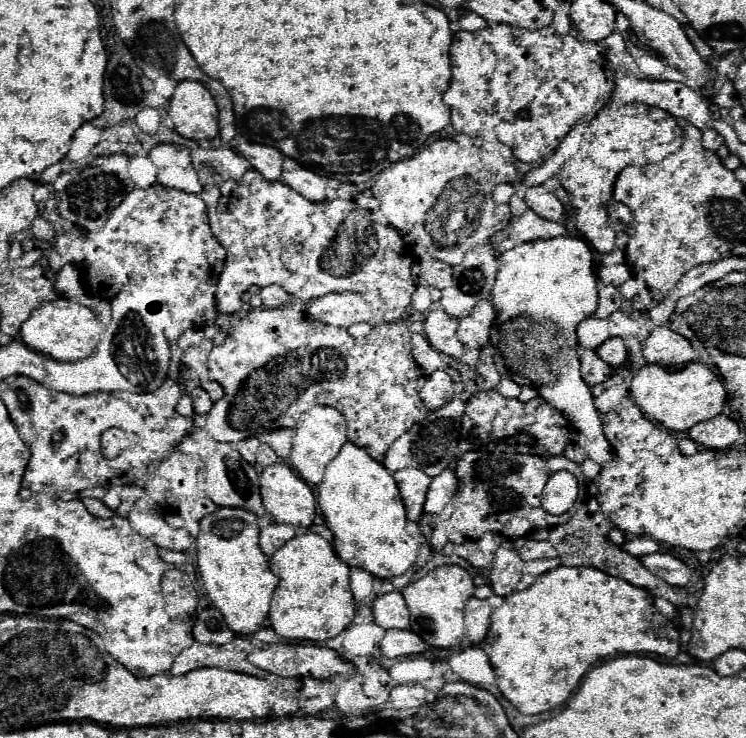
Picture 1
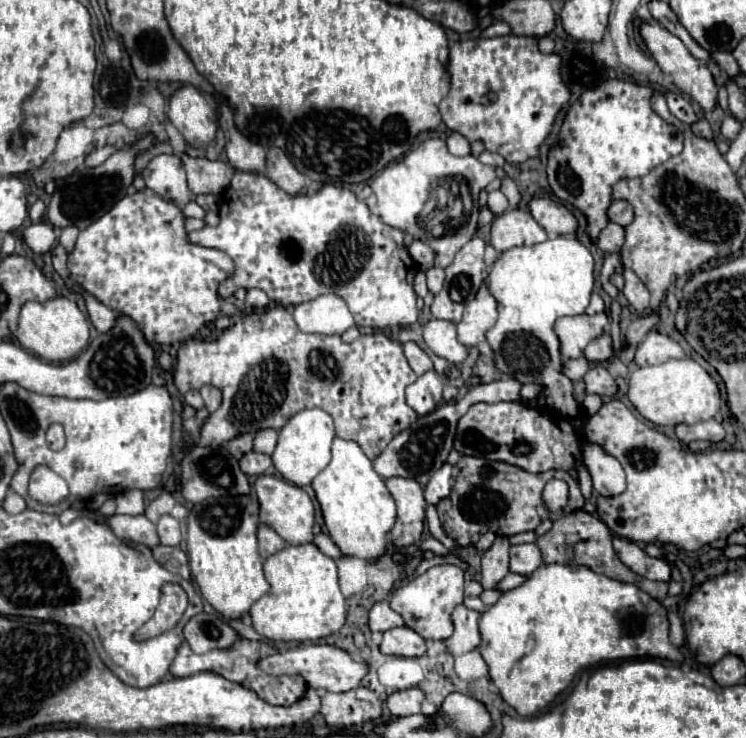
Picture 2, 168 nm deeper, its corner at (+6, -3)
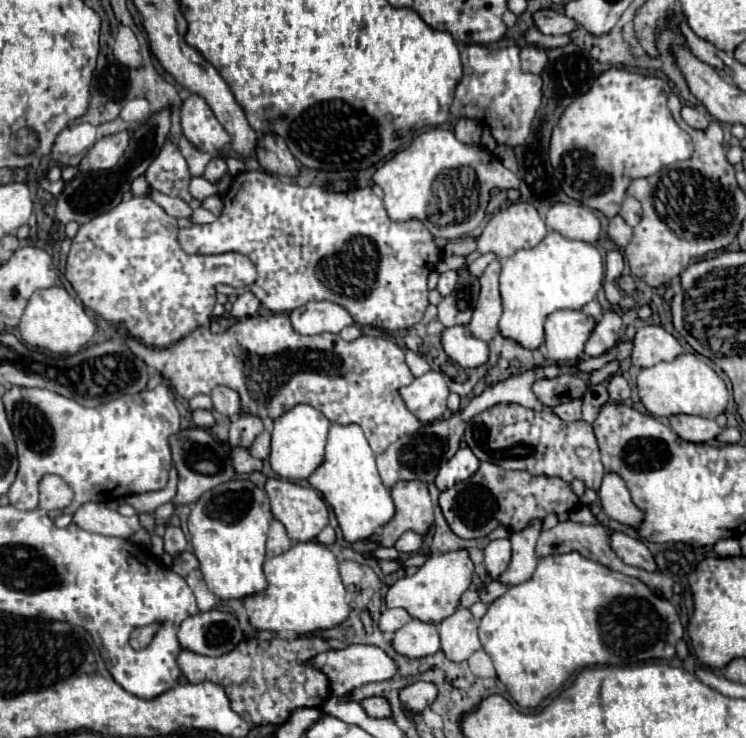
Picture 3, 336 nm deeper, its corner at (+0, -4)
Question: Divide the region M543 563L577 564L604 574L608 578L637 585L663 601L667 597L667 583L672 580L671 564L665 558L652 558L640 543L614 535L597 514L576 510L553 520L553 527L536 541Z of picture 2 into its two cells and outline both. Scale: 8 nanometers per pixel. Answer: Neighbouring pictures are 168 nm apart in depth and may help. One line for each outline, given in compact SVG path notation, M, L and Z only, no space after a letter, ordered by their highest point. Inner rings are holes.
M576 510L576 512L561 515L558 519L554 519L553 527L549 532L547 531L537 538L536 545L541 552L543 563L586 566L593 572L604 574L608 578L635 584L643 589L646 594L651 595L652 598L657 598L657 601L663 601L667 597L667 582L645 579L625 566L615 553L612 545L613 537L612 531L598 518L597 514L588 514L583 510Z
M614 535L612 545L617 557L638 576L651 581L670 582L671 564L665 558L652 558L640 543Z

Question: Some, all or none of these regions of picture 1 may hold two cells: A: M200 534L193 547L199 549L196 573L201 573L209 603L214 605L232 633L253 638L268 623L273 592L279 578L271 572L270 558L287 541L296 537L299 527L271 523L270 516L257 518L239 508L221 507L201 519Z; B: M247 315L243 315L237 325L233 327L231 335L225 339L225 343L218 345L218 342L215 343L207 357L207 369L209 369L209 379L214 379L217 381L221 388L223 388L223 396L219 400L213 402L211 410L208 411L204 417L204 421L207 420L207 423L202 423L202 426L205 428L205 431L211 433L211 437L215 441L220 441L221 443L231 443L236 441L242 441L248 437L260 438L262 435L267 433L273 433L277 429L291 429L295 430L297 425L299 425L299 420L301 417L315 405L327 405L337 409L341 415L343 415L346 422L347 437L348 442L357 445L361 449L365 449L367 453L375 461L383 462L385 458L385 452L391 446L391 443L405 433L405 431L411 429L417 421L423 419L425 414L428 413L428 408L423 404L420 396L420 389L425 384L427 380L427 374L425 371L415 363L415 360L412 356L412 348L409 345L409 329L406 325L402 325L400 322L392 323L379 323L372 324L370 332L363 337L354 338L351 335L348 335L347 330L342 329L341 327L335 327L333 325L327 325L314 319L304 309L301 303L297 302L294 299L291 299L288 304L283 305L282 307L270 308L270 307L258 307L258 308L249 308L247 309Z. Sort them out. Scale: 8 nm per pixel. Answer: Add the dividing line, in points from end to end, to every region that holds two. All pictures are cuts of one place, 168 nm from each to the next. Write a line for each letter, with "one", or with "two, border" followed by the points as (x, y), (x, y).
A: two, border (258, 518), (258, 546), (270, 557)
B: one

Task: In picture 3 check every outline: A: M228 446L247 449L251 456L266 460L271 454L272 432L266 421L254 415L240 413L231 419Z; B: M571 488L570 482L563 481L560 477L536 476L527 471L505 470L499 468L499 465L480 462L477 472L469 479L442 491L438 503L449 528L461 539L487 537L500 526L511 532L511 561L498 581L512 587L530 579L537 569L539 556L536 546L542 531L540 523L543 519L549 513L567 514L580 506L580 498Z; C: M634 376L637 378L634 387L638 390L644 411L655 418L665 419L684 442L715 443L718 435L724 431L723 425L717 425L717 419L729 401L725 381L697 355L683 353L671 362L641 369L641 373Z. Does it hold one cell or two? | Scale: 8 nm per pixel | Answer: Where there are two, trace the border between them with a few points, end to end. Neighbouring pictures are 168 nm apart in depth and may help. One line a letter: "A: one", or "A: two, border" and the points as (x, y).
A: two, border (268, 428), (264, 429), (247, 449)
B: two, border (540, 522), (537, 520), (531, 521), (521, 530), (511, 532)
C: two, border (666, 420), (673, 414), (682, 413), (695, 414), (716, 420)

